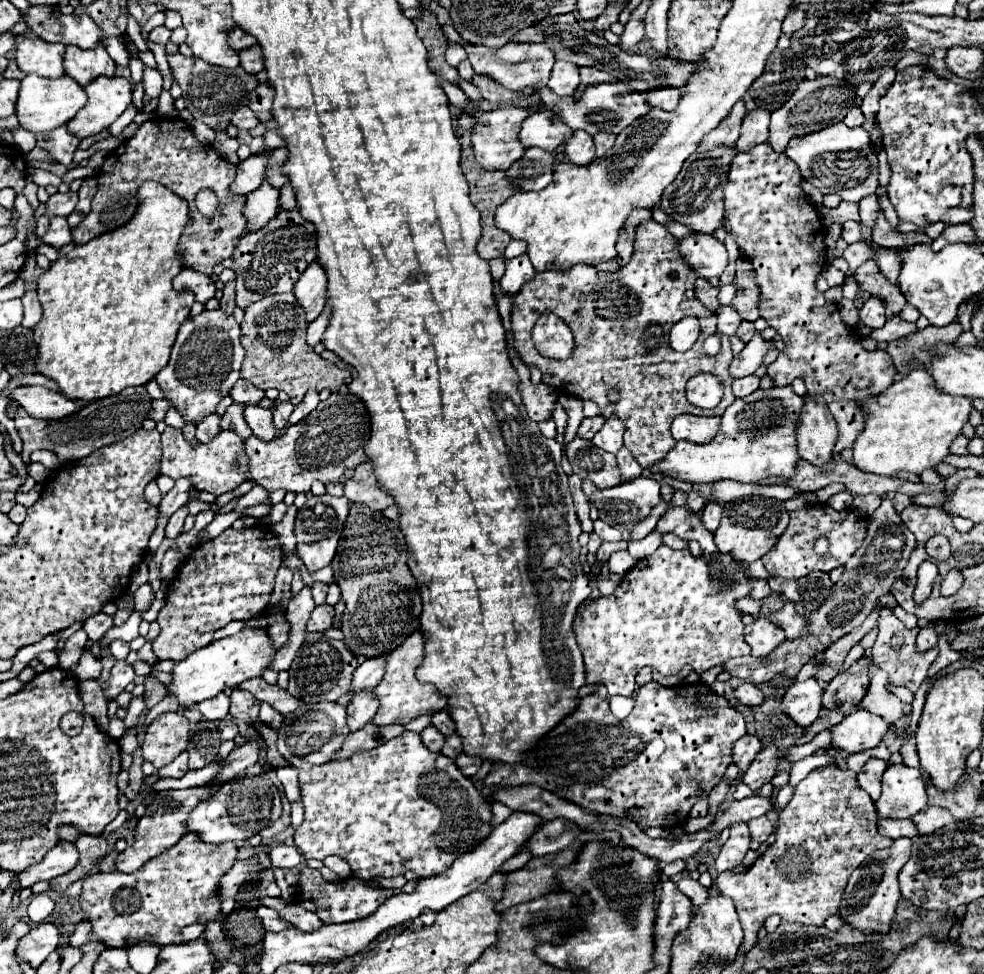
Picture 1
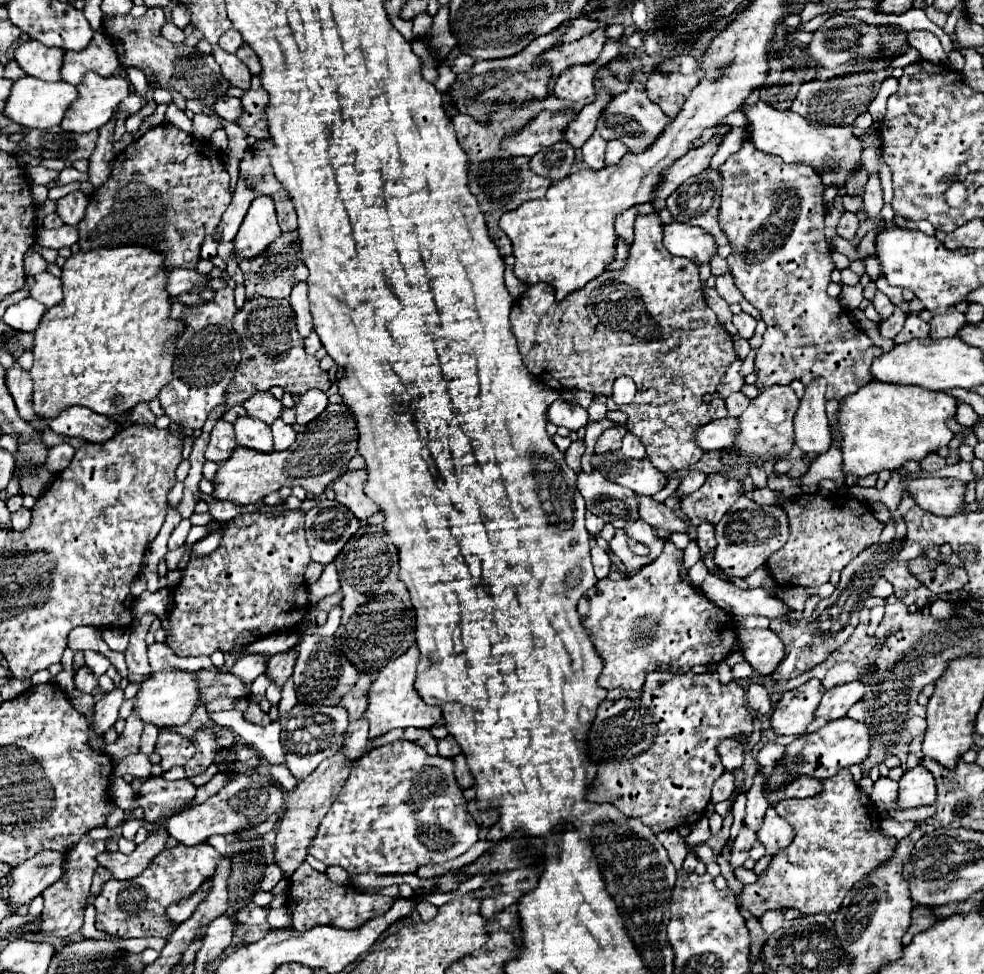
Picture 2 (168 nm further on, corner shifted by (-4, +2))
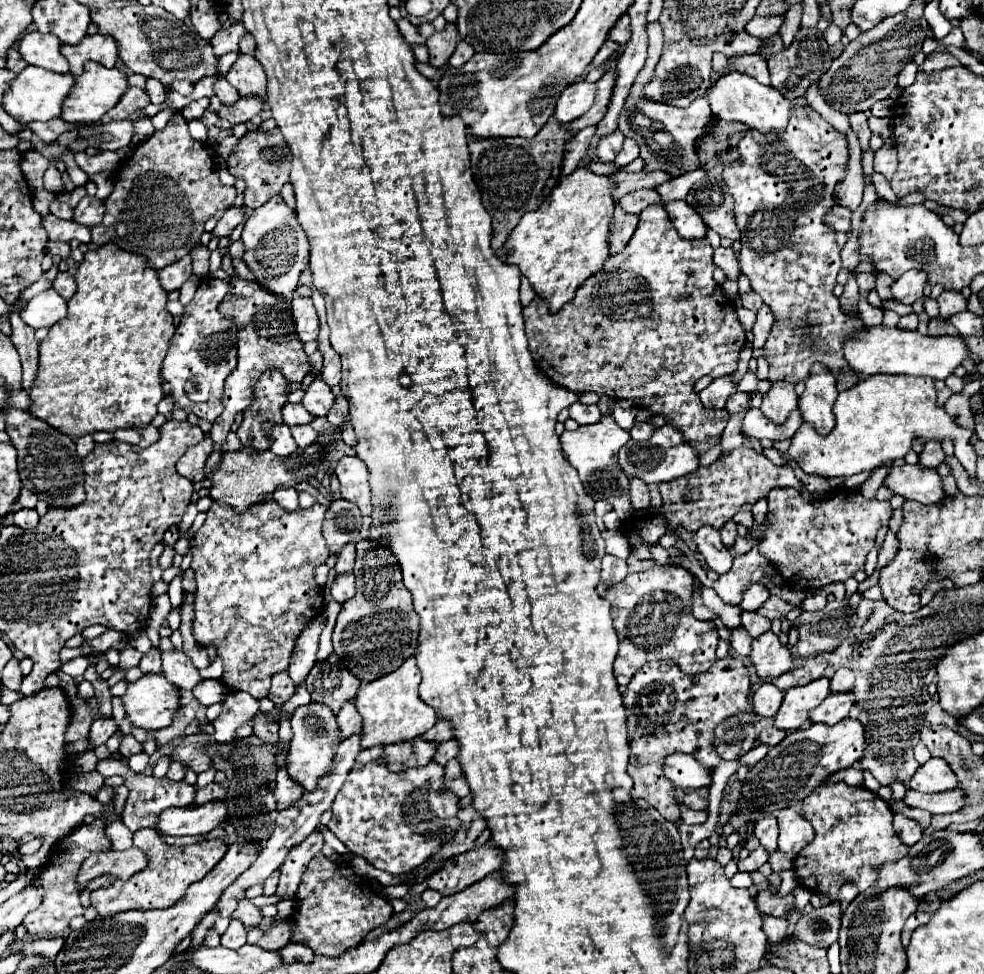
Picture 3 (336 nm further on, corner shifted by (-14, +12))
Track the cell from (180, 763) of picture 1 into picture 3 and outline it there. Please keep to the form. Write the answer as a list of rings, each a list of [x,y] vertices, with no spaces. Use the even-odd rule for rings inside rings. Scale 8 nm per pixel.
[[[108,758],[108,760],[98,762],[98,768],[96,768],[96,770],[98,770],[104,778],[108,778],[108,776],[122,776],[124,786],[130,790],[126,808],[124,808],[124,812],[122,812],[122,822],[124,822],[132,832],[138,832],[138,830],[142,830],[142,828],[154,828],[162,810],[166,810],[166,808],[170,808],[170,806],[176,806],[176,808],[190,806],[192,800],[194,800],[194,794],[196,794],[196,788],[190,786],[190,784],[186,784],[186,782],[172,782],[172,780],[168,780],[168,778],[154,778],[154,776],[146,776],[146,774],[136,774],[136,772],[132,772],[124,762],[114,760],[114,758]]]

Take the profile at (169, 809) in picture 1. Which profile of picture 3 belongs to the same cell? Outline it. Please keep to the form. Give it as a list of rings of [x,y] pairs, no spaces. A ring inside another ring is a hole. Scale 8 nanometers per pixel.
[[[134,846],[130,850],[122,850],[122,852],[108,850],[108,852],[92,854],[80,866],[80,872],[76,878],[78,892],[86,890],[90,880],[104,876],[104,874],[112,874],[118,880],[128,880],[132,874],[142,870],[142,866],[146,866],[146,864],[148,864],[148,860],[146,860],[144,852]]]

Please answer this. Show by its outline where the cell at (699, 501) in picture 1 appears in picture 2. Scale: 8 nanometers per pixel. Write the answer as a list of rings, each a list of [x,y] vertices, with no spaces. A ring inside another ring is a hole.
[[[710,474],[702,488],[692,494],[680,496],[680,504],[692,526],[700,526],[700,522],[706,520],[716,524],[730,510],[740,494],[740,482],[728,480],[722,474]]]

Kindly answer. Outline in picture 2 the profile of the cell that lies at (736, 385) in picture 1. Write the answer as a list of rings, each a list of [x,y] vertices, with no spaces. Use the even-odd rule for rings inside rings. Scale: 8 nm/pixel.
[[[734,392],[732,396],[728,396],[728,400],[726,400],[726,408],[728,408],[728,416],[732,416],[732,418],[738,418],[742,412],[744,412],[744,408],[750,404],[750,400],[742,394],[742,392]]]

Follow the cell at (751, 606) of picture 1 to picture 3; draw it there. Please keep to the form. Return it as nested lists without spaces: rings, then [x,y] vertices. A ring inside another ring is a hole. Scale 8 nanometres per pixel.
[[[702,526],[694,534],[694,542],[698,546],[698,552],[704,556],[706,564],[714,572],[726,574],[730,570],[730,566],[732,566],[732,552],[722,546],[718,530],[714,530],[712,526]]]

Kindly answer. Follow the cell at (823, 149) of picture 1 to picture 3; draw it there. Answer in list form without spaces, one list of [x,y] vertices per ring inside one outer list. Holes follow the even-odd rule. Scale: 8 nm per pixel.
[[[730,70],[726,74],[722,74],[708,92],[708,102],[710,102],[710,110],[714,116],[722,118],[722,120],[730,120],[730,122],[742,122],[748,128],[756,128],[758,132],[766,134],[766,132],[782,132],[788,124],[790,118],[790,108],[796,104],[802,104],[806,100],[796,98],[796,100],[788,100],[784,98],[776,88],[772,86],[764,86],[760,84],[756,78],[740,74],[736,70]]]

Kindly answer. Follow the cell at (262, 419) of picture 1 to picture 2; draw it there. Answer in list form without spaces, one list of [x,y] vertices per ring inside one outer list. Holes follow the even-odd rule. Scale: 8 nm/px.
[[[276,420],[270,424],[270,432],[272,432],[272,438],[274,438],[274,448],[276,450],[286,450],[294,444],[296,440],[296,432],[290,424],[286,424],[284,420]]]

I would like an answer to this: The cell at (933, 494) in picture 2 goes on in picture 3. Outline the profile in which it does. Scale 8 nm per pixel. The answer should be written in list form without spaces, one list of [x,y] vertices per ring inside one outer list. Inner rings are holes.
[[[904,464],[888,470],[884,486],[904,500],[916,500],[920,504],[934,504],[944,498],[942,478],[936,470],[928,470],[920,464]]]

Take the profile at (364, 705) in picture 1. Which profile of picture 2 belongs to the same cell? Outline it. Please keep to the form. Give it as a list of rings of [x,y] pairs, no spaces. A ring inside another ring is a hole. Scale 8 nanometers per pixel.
[[[360,718],[350,722],[348,732],[344,734],[344,752],[348,760],[354,760],[364,754],[364,748],[368,744],[368,720]]]

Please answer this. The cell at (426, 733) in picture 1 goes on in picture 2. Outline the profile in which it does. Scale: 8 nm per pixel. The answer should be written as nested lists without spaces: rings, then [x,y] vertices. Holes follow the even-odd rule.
[[[406,728],[404,736],[406,736],[406,740],[412,740],[412,742],[420,744],[430,756],[438,754],[438,740],[430,734],[428,728]]]

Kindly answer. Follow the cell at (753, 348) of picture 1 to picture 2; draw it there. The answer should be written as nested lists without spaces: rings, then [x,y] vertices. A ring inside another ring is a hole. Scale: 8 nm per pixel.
[[[738,358],[730,368],[728,368],[728,372],[724,374],[724,378],[722,378],[722,382],[720,382],[720,396],[724,396],[724,398],[728,398],[732,392],[738,392],[742,386],[744,386],[744,376],[740,374],[740,366],[742,366],[742,360]]]

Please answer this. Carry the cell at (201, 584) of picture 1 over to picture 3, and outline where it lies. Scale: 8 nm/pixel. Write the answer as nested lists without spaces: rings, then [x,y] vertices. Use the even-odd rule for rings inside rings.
[[[268,500],[268,502],[262,502],[262,504],[254,504],[242,514],[234,514],[234,510],[230,510],[230,506],[224,506],[224,504],[218,504],[218,502],[214,502],[212,508],[208,510],[208,518],[206,518],[204,526],[198,530],[198,534],[194,538],[194,550],[192,550],[192,570],[196,572],[196,584],[198,584],[198,590],[194,594],[196,596],[194,598],[194,610],[196,610],[196,616],[194,616],[194,638],[196,638],[196,642],[200,646],[214,646],[216,648],[216,652],[222,658],[222,664],[224,664],[222,682],[228,688],[244,690],[244,692],[248,692],[254,698],[266,698],[268,690],[270,690],[272,676],[278,674],[278,672],[284,672],[288,668],[288,662],[290,662],[292,650],[296,646],[298,634],[320,614],[324,600],[322,600],[320,586],[316,584],[316,578],[314,578],[314,568],[320,566],[322,562],[326,562],[326,558],[328,558],[328,550],[326,550],[326,544],[324,544],[324,538],[322,538],[322,532],[320,532],[324,512],[326,512],[326,508],[322,504],[314,504],[314,506],[306,508],[306,510],[286,512],[274,500]]]

